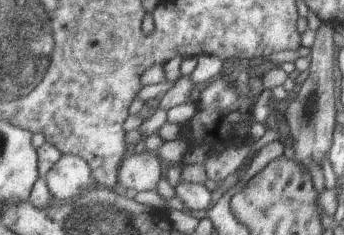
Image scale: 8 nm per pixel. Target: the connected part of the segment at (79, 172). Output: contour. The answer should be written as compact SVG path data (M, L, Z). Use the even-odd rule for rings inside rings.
M63 154L44 179L53 199L63 203L88 188L90 178L92 171L84 158Z

